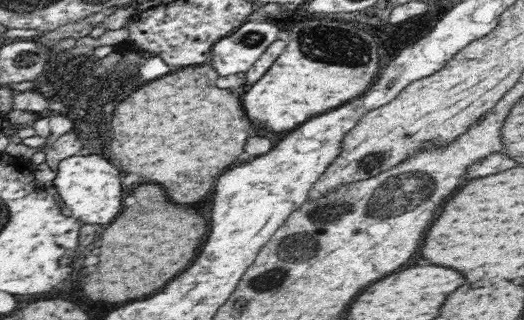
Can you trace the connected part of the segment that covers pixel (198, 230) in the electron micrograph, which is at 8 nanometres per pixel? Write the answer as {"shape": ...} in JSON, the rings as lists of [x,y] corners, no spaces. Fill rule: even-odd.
{"shape":[[[143,184],[135,188],[133,198],[137,202],[125,208],[113,220],[113,222],[119,220],[119,224],[123,222],[133,226],[117,226],[111,222],[103,230],[97,270],[88,274],[84,282],[81,282],[84,296],[91,301],[127,302],[161,290],[173,276],[177,276],[191,264],[193,256],[197,254],[199,246],[203,244],[209,232],[207,220],[203,216],[189,214],[177,204],[169,202],[159,184]],[[95,294],[99,294],[99,298]]]}

